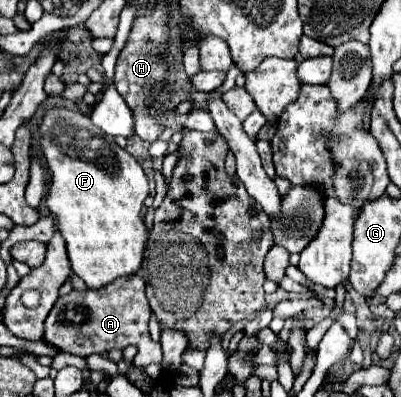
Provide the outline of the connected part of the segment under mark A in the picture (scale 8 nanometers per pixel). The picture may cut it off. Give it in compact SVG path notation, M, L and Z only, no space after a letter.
M133 275L125 281L113 281L113 285L105 285L105 289L97 291L71 291L57 299L51 313L45 319L43 337L49 345L59 351L87 357L93 353L105 355L111 349L125 349L135 345L139 351L133 359L135 367L145 367L149 363L161 363L161 345L155 343L149 335L149 317L151 307L145 297L145 283L141 277Z

